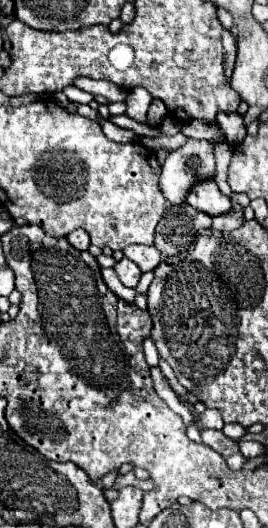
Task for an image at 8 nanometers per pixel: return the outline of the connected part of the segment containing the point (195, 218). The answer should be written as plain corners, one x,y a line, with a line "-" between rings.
187,202
169,206
155,228
155,248
163,256
179,254
187,250
199,228
211,228
211,216
191,208

